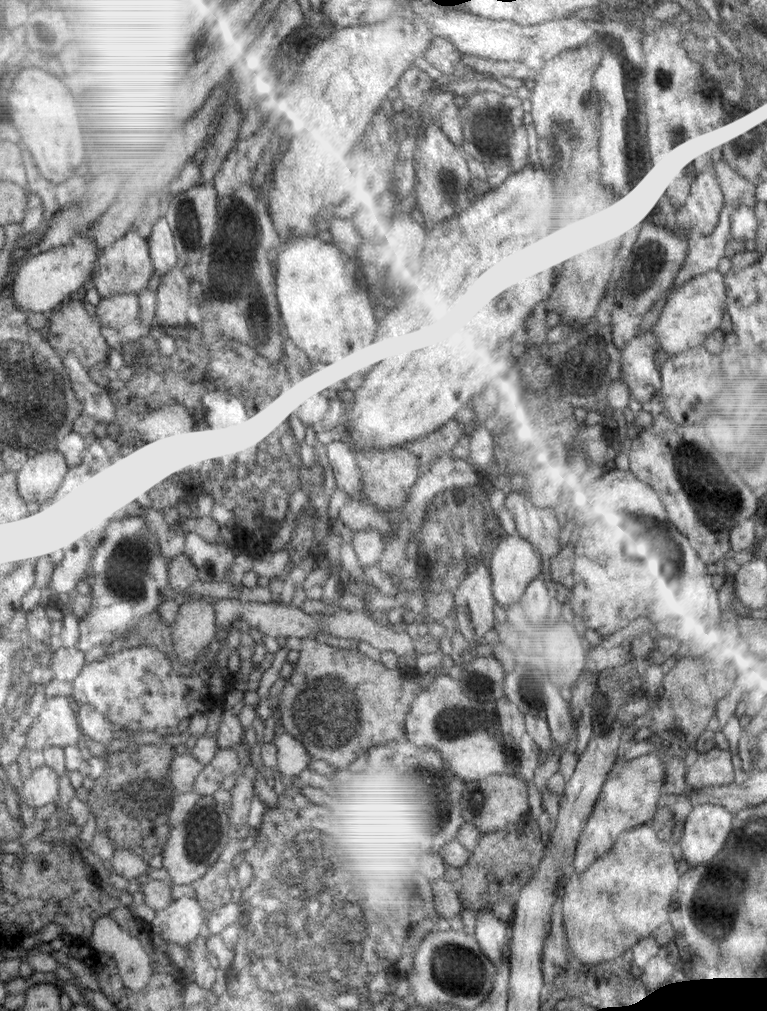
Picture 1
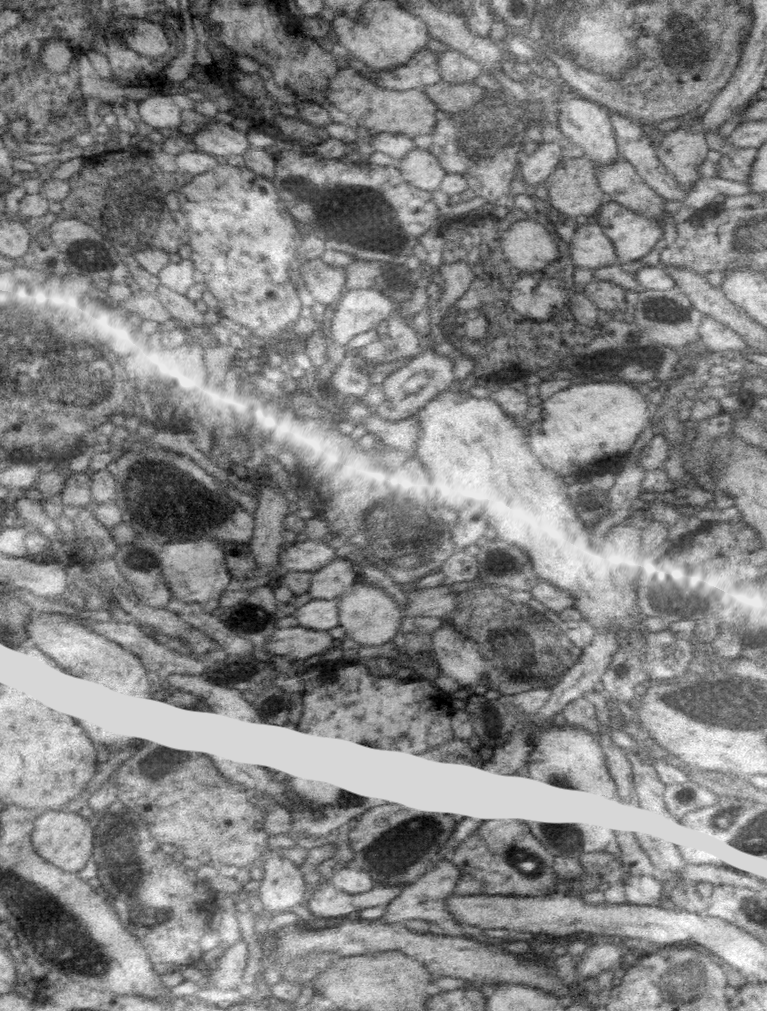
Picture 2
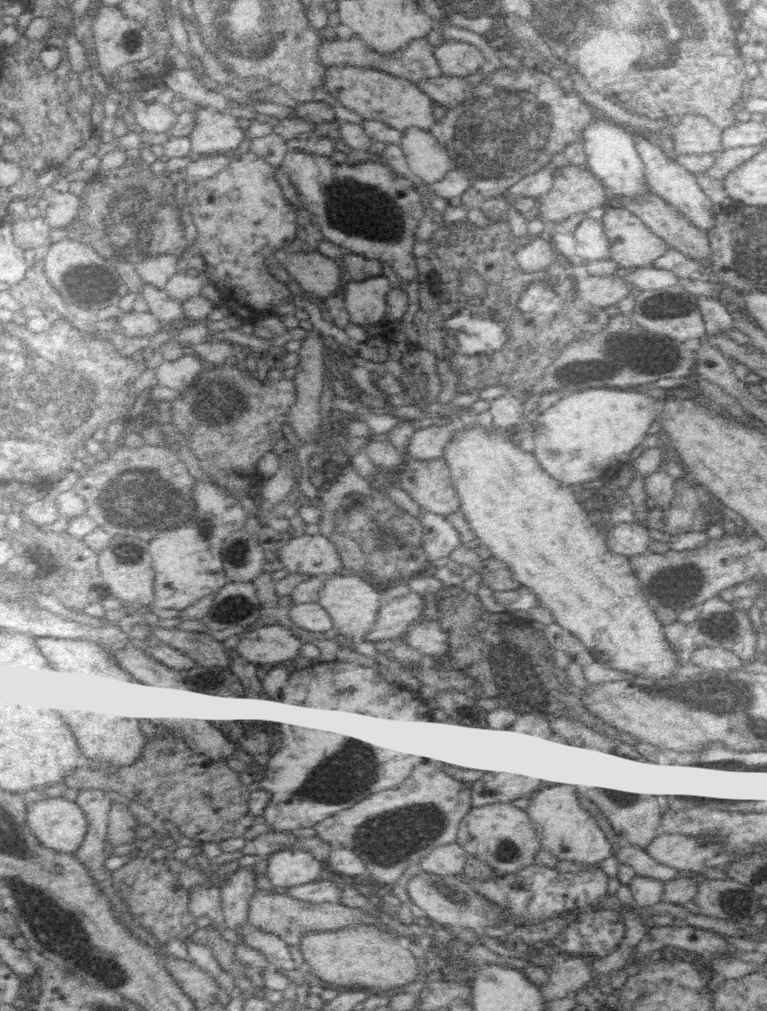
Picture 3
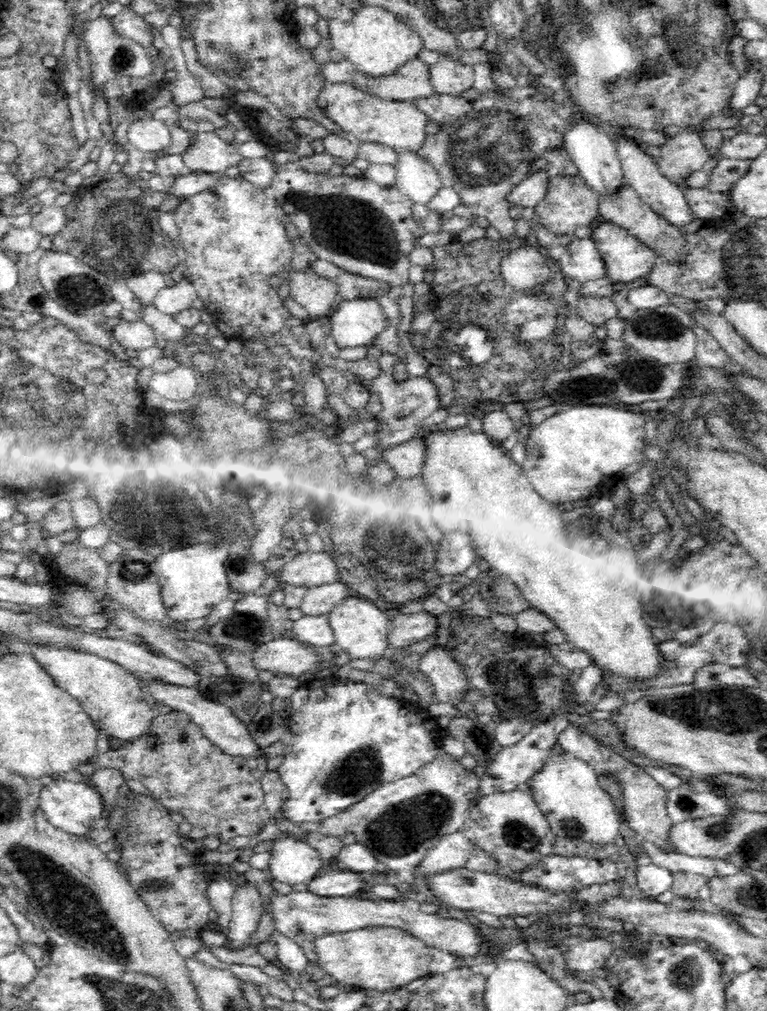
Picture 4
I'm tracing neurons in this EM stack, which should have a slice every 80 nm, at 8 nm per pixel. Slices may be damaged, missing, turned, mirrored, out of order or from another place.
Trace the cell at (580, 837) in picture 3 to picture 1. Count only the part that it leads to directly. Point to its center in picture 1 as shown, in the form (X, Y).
(691, 313)

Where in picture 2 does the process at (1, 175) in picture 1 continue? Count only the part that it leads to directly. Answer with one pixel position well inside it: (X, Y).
(751, 135)

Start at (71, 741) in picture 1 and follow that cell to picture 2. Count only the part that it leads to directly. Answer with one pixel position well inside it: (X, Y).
(217, 140)

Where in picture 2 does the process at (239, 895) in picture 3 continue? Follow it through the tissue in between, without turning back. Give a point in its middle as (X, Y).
(227, 977)

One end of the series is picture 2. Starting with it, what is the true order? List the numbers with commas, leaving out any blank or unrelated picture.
2, 4, 3, 1

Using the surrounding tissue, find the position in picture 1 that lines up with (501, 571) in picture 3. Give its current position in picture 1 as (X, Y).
(476, 402)

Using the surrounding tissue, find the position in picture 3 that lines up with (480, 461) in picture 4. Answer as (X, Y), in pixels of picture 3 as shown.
(492, 444)

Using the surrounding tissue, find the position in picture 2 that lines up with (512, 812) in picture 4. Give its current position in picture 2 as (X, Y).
(507, 832)

